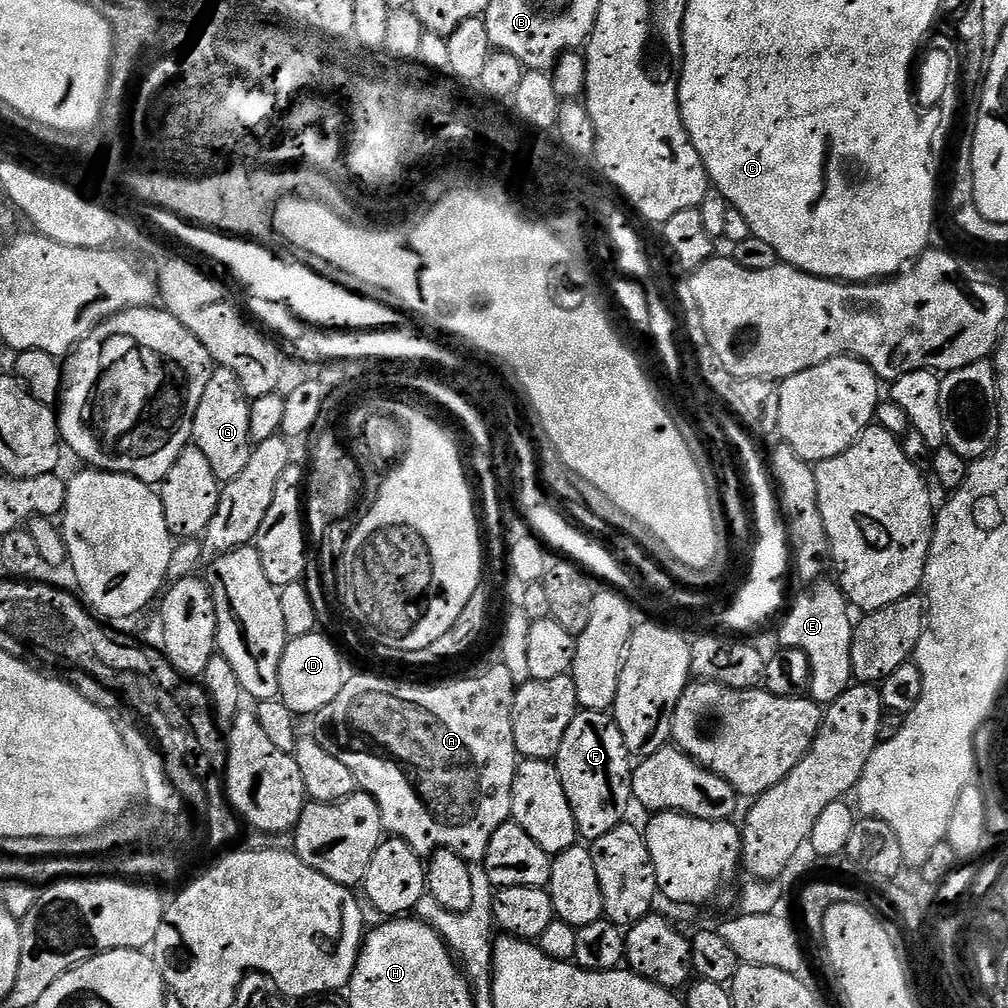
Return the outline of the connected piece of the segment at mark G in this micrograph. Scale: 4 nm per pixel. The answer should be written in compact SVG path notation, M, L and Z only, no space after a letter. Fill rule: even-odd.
M217 367L213 371L206 394L202 394L194 414L192 440L195 447L200 448L206 458L210 458L210 466L222 482L238 478L238 474L246 470L246 462L250 462L254 447L250 432L250 398L230 369Z

